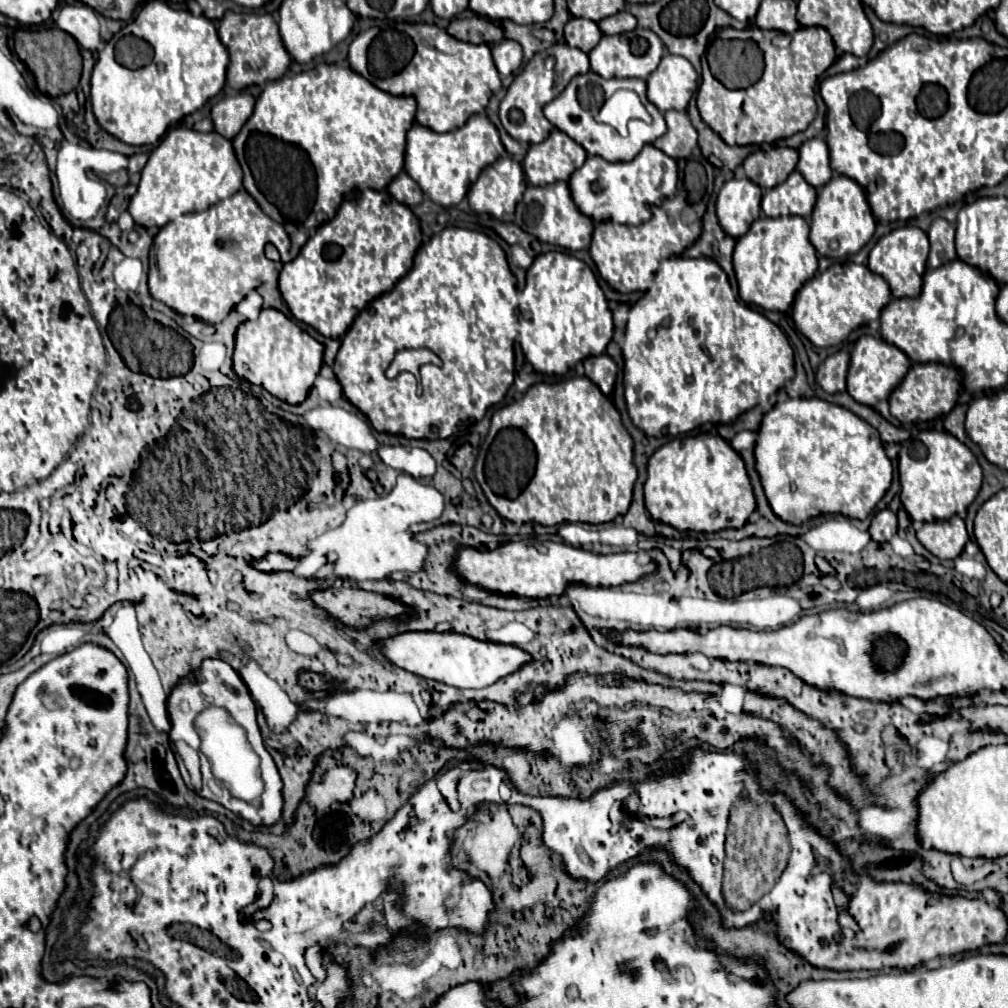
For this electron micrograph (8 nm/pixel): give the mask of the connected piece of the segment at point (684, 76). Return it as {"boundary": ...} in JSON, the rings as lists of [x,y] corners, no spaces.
{"boundary":[[[666,53],[664,59],[660,61],[660,67],[646,79],[648,83],[648,99],[664,113],[670,109],[676,111],[686,111],[692,95],[698,91],[698,73],[692,67],[692,63],[686,57]]]}

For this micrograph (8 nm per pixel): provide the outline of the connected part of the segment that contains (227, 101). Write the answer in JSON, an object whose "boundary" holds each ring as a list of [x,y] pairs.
{"boundary":[[[238,93],[232,97],[222,97],[212,107],[212,121],[214,129],[224,135],[226,139],[234,139],[240,127],[246,123],[248,115],[252,115],[254,97],[248,93]]]}

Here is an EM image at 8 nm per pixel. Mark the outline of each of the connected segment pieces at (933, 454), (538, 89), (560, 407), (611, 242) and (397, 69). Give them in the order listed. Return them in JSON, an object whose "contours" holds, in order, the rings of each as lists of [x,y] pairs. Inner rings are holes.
{"contours":[[[[920,431],[916,437],[904,441],[898,455],[898,473],[902,485],[900,501],[914,521],[962,515],[982,485],[982,467],[976,455],[946,431]]],[[[556,43],[550,49],[536,53],[530,59],[530,63],[524,65],[524,69],[514,77],[504,99],[500,101],[498,114],[504,129],[514,139],[528,143],[528,145],[544,141],[548,137],[548,133],[552,131],[552,123],[544,117],[542,105],[550,103],[556,95],[560,95],[574,75],[582,75],[588,71],[590,71],[588,55],[566,43]]],[[[572,377],[560,383],[536,383],[532,385],[522,401],[504,405],[492,415],[492,431],[500,431],[504,423],[512,423],[512,427],[522,429],[534,443],[538,463],[535,474],[524,489],[520,499],[498,497],[492,491],[486,491],[490,505],[508,521],[514,523],[540,523],[540,525],[558,525],[564,521],[572,523],[608,523],[618,515],[624,515],[632,501],[632,487],[638,477],[636,467],[632,463],[632,437],[622,427],[622,419],[612,401],[588,379],[588,377]]],[[[666,197],[662,205],[654,211],[654,217],[640,225],[620,225],[614,221],[602,221],[594,227],[594,237],[590,245],[590,255],[598,267],[600,277],[616,291],[648,291],[654,283],[656,269],[662,261],[670,257],[683,257],[682,251],[688,249],[702,231],[704,205],[682,205],[676,207],[676,197]]],[[[398,23],[396,27],[388,29],[370,27],[352,41],[348,61],[356,73],[366,77],[378,89],[392,95],[412,95],[417,103],[416,121],[436,133],[446,133],[462,127],[472,113],[484,111],[490,95],[494,93],[494,87],[502,85],[496,65],[492,63],[490,47],[486,43],[474,45],[458,41],[444,29],[428,23]]]]}

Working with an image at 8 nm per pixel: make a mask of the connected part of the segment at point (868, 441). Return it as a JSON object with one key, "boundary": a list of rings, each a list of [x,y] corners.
{"boundary":[[[796,397],[776,403],[760,423],[754,451],[756,471],[760,473],[772,511],[780,519],[794,525],[822,513],[840,513],[850,519],[866,519],[884,497],[892,481],[892,463],[886,457],[880,433],[846,407],[818,397]]]}

